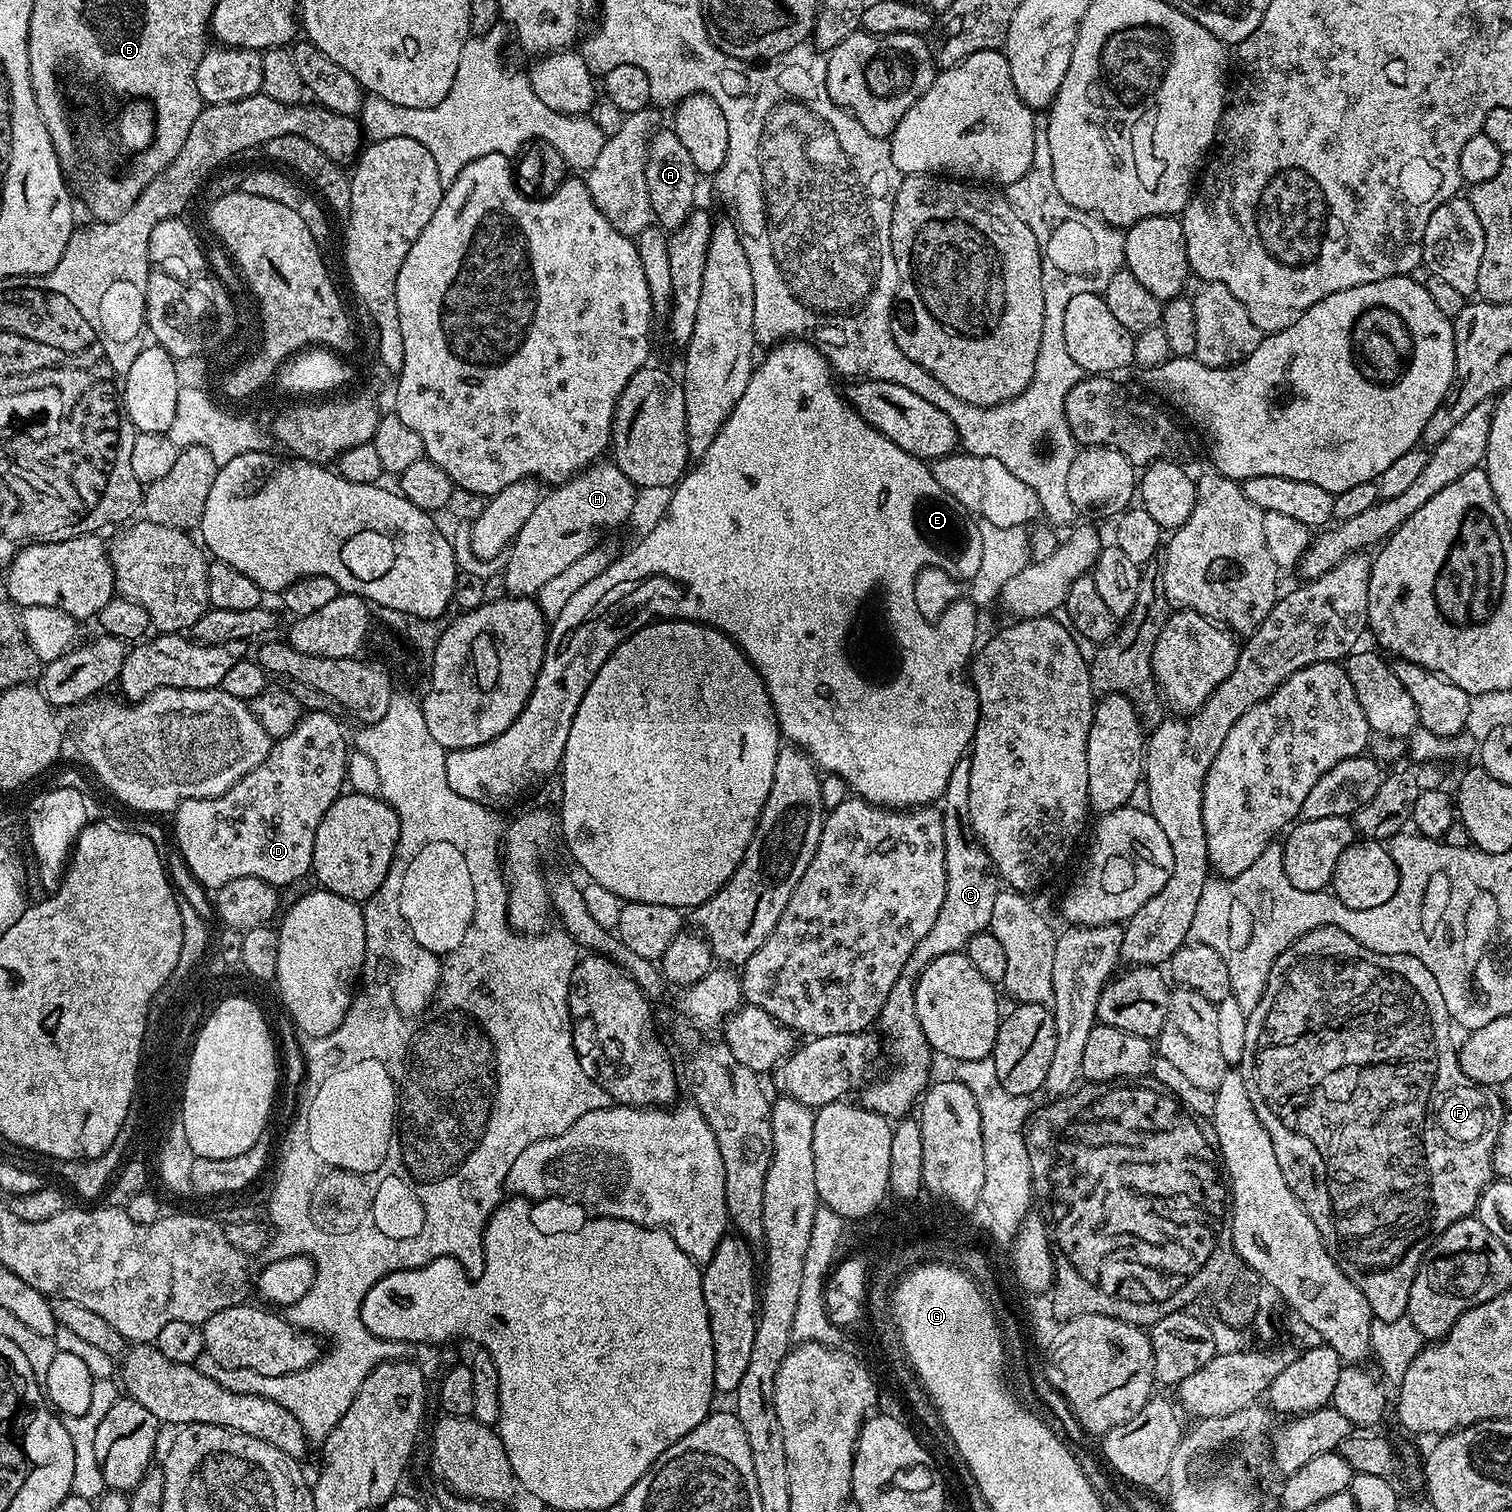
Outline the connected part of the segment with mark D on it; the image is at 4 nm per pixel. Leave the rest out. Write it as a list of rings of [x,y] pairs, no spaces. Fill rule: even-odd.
[[[305,711],[294,730],[279,737],[268,757],[229,792],[210,800],[183,800],[174,809],[176,848],[204,889],[221,888],[226,882],[234,882],[234,878],[262,878],[267,884],[283,886],[312,872],[314,834],[318,834],[326,810],[341,796],[340,787],[348,772],[350,744],[344,741],[344,728],[339,723],[330,713]]]

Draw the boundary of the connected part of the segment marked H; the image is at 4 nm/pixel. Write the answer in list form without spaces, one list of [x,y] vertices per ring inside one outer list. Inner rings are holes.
[[[604,463],[588,465],[583,472],[577,472],[541,495],[537,508],[507,550],[508,561],[502,564],[504,584],[511,595],[535,597],[550,578],[562,574],[566,566],[578,562],[582,554],[597,547],[600,532],[616,528],[631,518],[638,489],[617,464]]]

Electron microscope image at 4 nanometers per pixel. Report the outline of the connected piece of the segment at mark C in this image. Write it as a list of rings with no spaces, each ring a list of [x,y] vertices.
[[[965,758],[956,763],[938,807],[946,850],[946,898],[942,898],[942,910],[938,910],[938,918],[930,934],[926,934],[926,938],[914,946],[914,954],[906,958],[906,966],[902,966],[902,974],[898,974],[898,982],[894,982],[880,1011],[879,1035],[884,1035],[889,1046],[896,1051],[897,1064],[889,1070],[885,1080],[873,1079],[865,1083],[858,1096],[859,1103],[866,1110],[882,1114],[889,1122],[905,1119],[911,1113],[908,1111],[917,1107],[931,1078],[933,1050],[926,1034],[922,1034],[922,1026],[916,1017],[916,979],[922,970],[926,970],[926,966],[930,966],[930,962],[934,962],[934,958],[947,952],[964,952],[970,938],[988,928],[998,891],[998,876],[992,867],[992,859],[980,845],[970,824],[970,759]]]

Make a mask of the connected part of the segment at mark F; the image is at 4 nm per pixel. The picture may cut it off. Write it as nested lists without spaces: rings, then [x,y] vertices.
[[[1315,928],[1301,940],[1294,941],[1274,962],[1262,998],[1258,1006],[1247,1013],[1247,1018],[1245,1045],[1238,1070],[1242,1074],[1246,1094],[1250,1094],[1252,1109],[1258,1114],[1262,1126],[1266,1126],[1270,1142],[1274,1142],[1274,1154],[1278,1158],[1278,1166],[1282,1166],[1282,1178],[1286,1178],[1290,1190],[1310,1214],[1314,1226],[1318,1226],[1326,1250],[1342,1274],[1346,1274],[1346,1278],[1350,1278],[1350,1282],[1366,1294],[1373,1317],[1382,1322],[1404,1318],[1410,1286],[1425,1259],[1429,1241],[1441,1236],[1454,1222],[1469,1219],[1476,1211],[1484,1188],[1493,1179],[1492,1151],[1496,1149],[1500,1122],[1506,1111],[1504,1101],[1495,1091],[1476,1084],[1462,1074],[1457,1045],[1452,1045],[1454,1021],[1446,1010],[1446,998],[1442,998],[1442,990],[1434,974],[1430,974],[1430,970],[1426,970],[1426,966],[1413,956],[1366,950],[1362,942],[1350,938],[1350,934],[1341,928]]]

